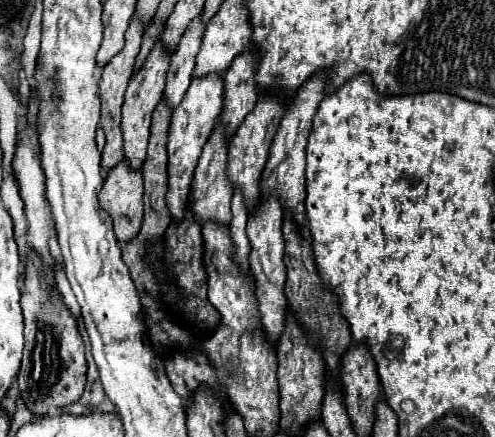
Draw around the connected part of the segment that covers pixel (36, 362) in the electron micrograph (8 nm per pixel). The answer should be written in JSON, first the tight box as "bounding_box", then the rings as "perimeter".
{"bounding_box":[17,249,87,417],"perimeter":[[[29,249],[21,291],[21,307],[25,315],[25,349],[17,383],[25,405],[31,409],[31,413],[41,417],[79,399],[85,387],[87,361],[75,317],[65,305],[61,293],[41,279],[39,267],[35,265],[35,257],[37,253]]]}

